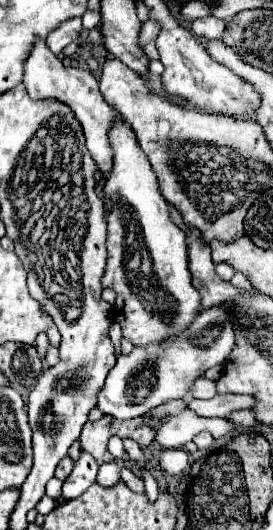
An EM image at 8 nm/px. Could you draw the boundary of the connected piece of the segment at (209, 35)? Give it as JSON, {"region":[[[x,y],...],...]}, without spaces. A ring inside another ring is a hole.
{"region":[[[204,17],[204,19],[196,19],[192,23],[192,33],[200,39],[220,39],[222,33],[226,29],[226,23],[222,19],[216,19],[216,17]]]}

